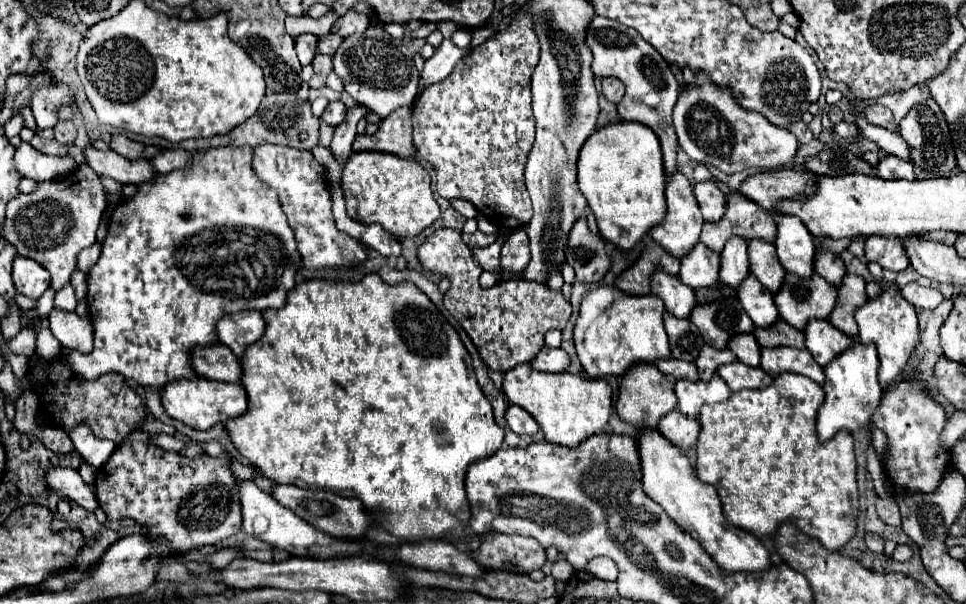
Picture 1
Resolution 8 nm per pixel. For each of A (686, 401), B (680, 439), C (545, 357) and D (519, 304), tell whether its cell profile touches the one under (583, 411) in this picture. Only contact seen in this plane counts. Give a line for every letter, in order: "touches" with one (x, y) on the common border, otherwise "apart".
A: apart
B: apart
C: touches (543, 371)
D: touches (515, 365)

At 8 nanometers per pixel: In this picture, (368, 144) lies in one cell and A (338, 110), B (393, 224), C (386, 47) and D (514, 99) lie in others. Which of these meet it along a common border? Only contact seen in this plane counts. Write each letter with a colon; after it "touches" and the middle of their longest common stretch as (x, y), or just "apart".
A: apart
B: touches (384, 152)
C: touches (396, 110)
D: touches (411, 132)

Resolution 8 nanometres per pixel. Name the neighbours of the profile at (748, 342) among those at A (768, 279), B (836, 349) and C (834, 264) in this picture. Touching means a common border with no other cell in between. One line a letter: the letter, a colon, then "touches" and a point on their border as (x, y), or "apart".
A: apart
B: apart
C: apart

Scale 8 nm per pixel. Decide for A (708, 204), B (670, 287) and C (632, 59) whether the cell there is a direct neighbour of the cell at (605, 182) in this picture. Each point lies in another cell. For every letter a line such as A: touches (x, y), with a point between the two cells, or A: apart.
A: apart
B: apart
C: touches (655, 136)

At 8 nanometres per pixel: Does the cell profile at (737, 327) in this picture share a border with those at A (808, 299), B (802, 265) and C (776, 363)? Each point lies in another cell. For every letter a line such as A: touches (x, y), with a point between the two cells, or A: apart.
A: apart
B: apart
C: apart

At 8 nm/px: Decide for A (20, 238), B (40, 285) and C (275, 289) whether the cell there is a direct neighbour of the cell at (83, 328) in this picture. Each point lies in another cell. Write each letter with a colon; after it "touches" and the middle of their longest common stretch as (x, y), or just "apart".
A: apart
B: apart
C: touches (92, 341)

